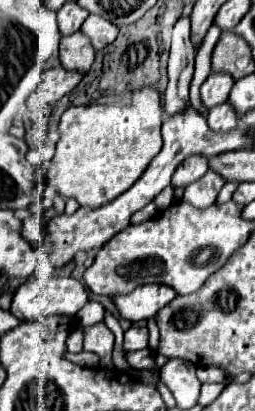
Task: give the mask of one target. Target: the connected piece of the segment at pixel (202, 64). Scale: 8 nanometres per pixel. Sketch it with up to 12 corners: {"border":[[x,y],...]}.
{"border":[[209,28],[195,58],[191,80],[191,104],[205,116],[201,108],[199,88],[211,74],[211,52],[221,30]]}

